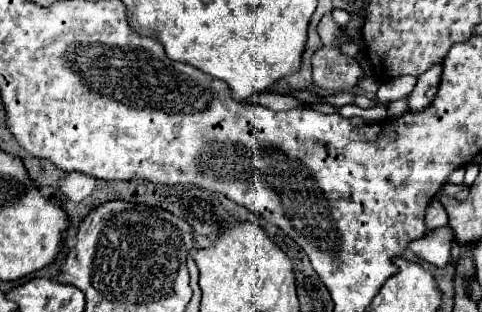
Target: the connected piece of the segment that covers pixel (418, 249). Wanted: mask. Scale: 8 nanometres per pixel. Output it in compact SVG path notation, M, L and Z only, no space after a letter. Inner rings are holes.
M436 229L430 235L424 235L422 239L416 239L408 245L412 253L426 259L428 263L434 263L436 267L444 267L450 261L450 243L452 243L452 229Z

